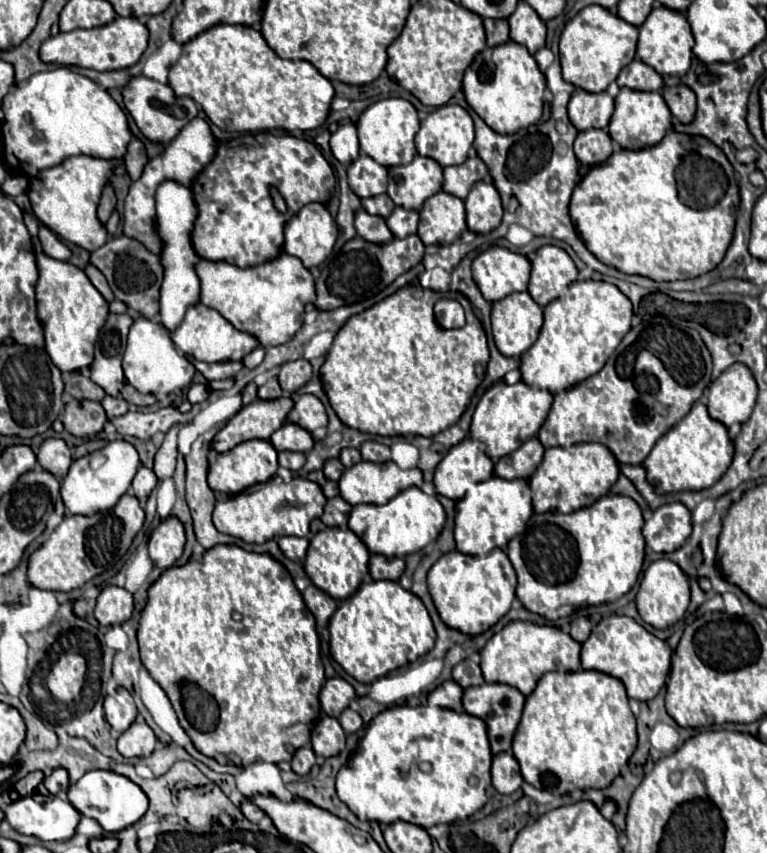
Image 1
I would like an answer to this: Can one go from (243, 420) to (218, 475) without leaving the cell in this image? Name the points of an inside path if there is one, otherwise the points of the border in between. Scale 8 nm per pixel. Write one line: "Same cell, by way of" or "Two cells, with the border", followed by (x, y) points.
Two cells, with the border (217, 453), (228, 452), (229, 450), (236, 448), (239, 444), (242, 444), (243, 442), (248, 442), (249, 440), (268, 440)

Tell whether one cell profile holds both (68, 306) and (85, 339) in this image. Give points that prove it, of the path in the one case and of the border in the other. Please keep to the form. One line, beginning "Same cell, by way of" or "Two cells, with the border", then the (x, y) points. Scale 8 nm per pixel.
Same cell, by way of (65, 312)

